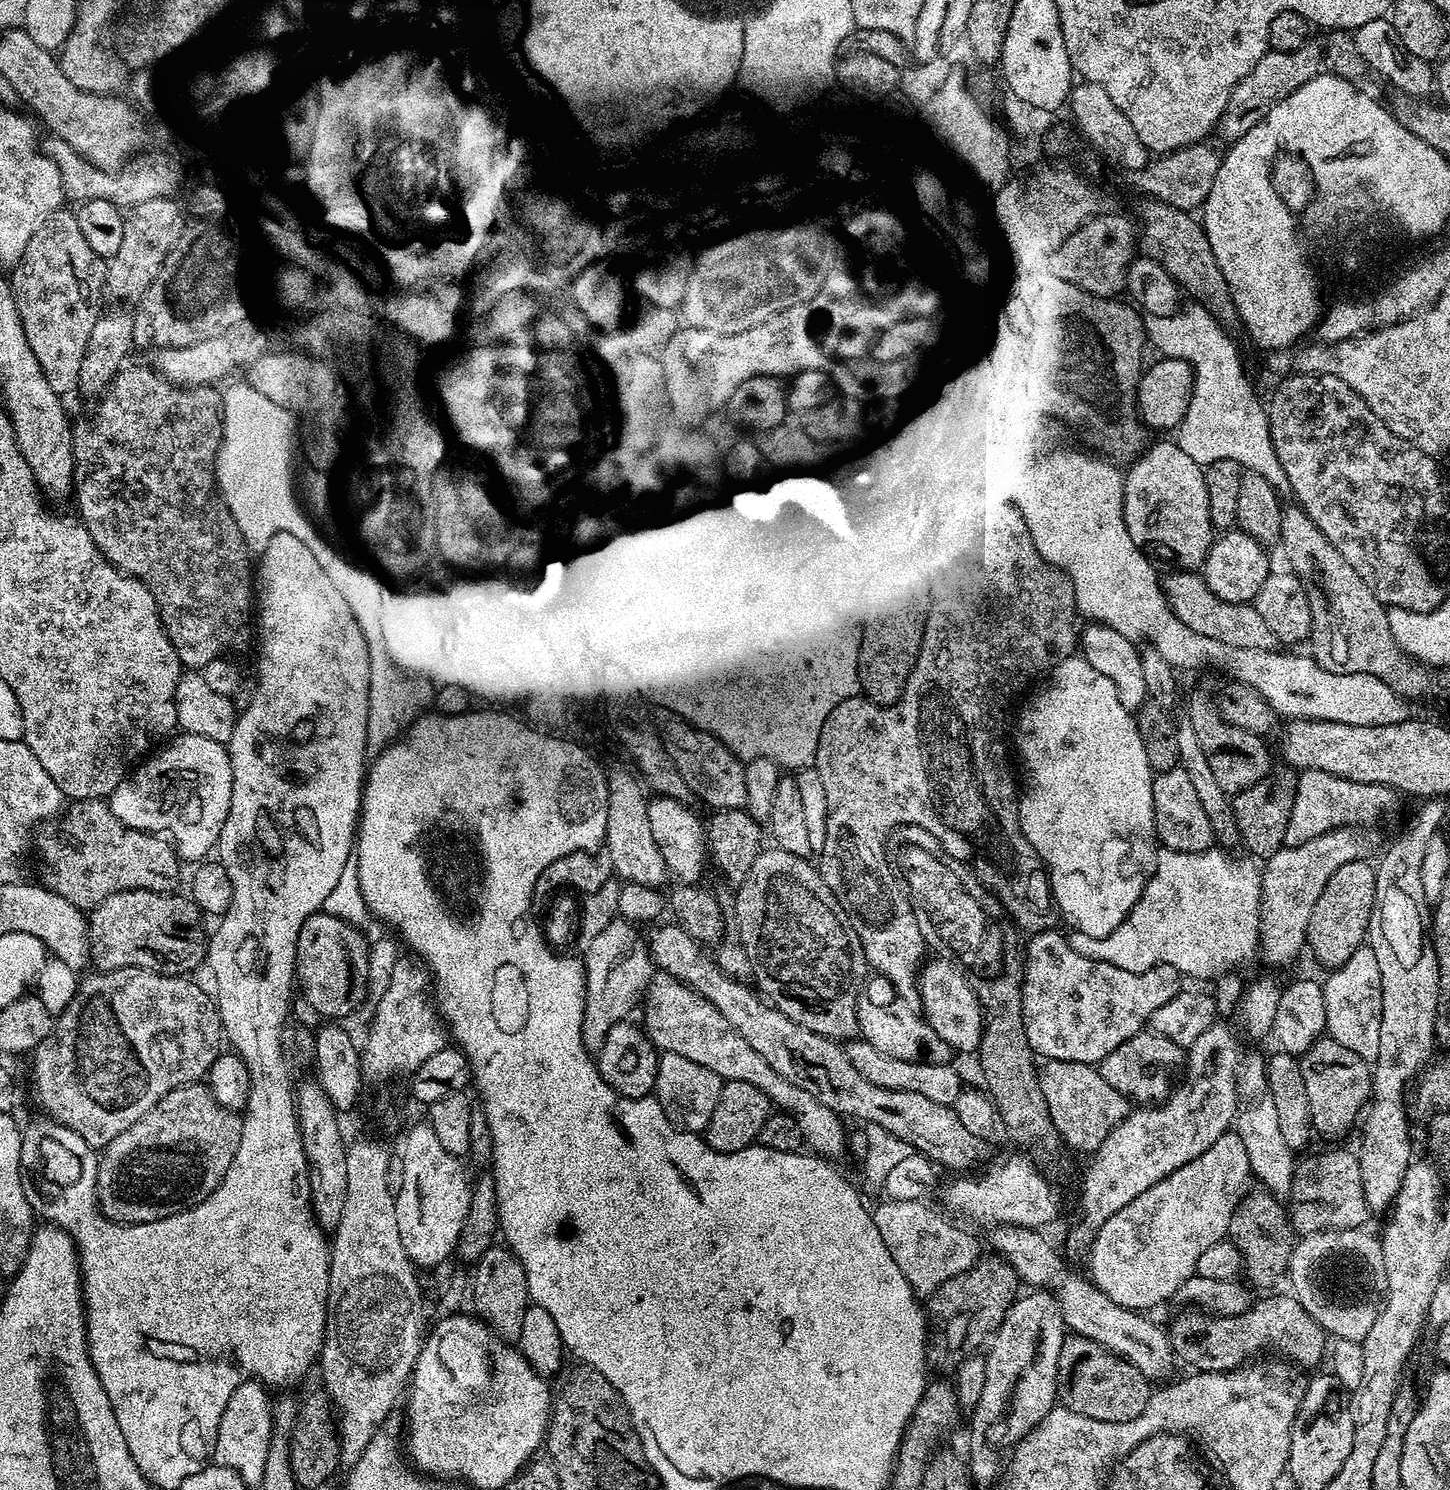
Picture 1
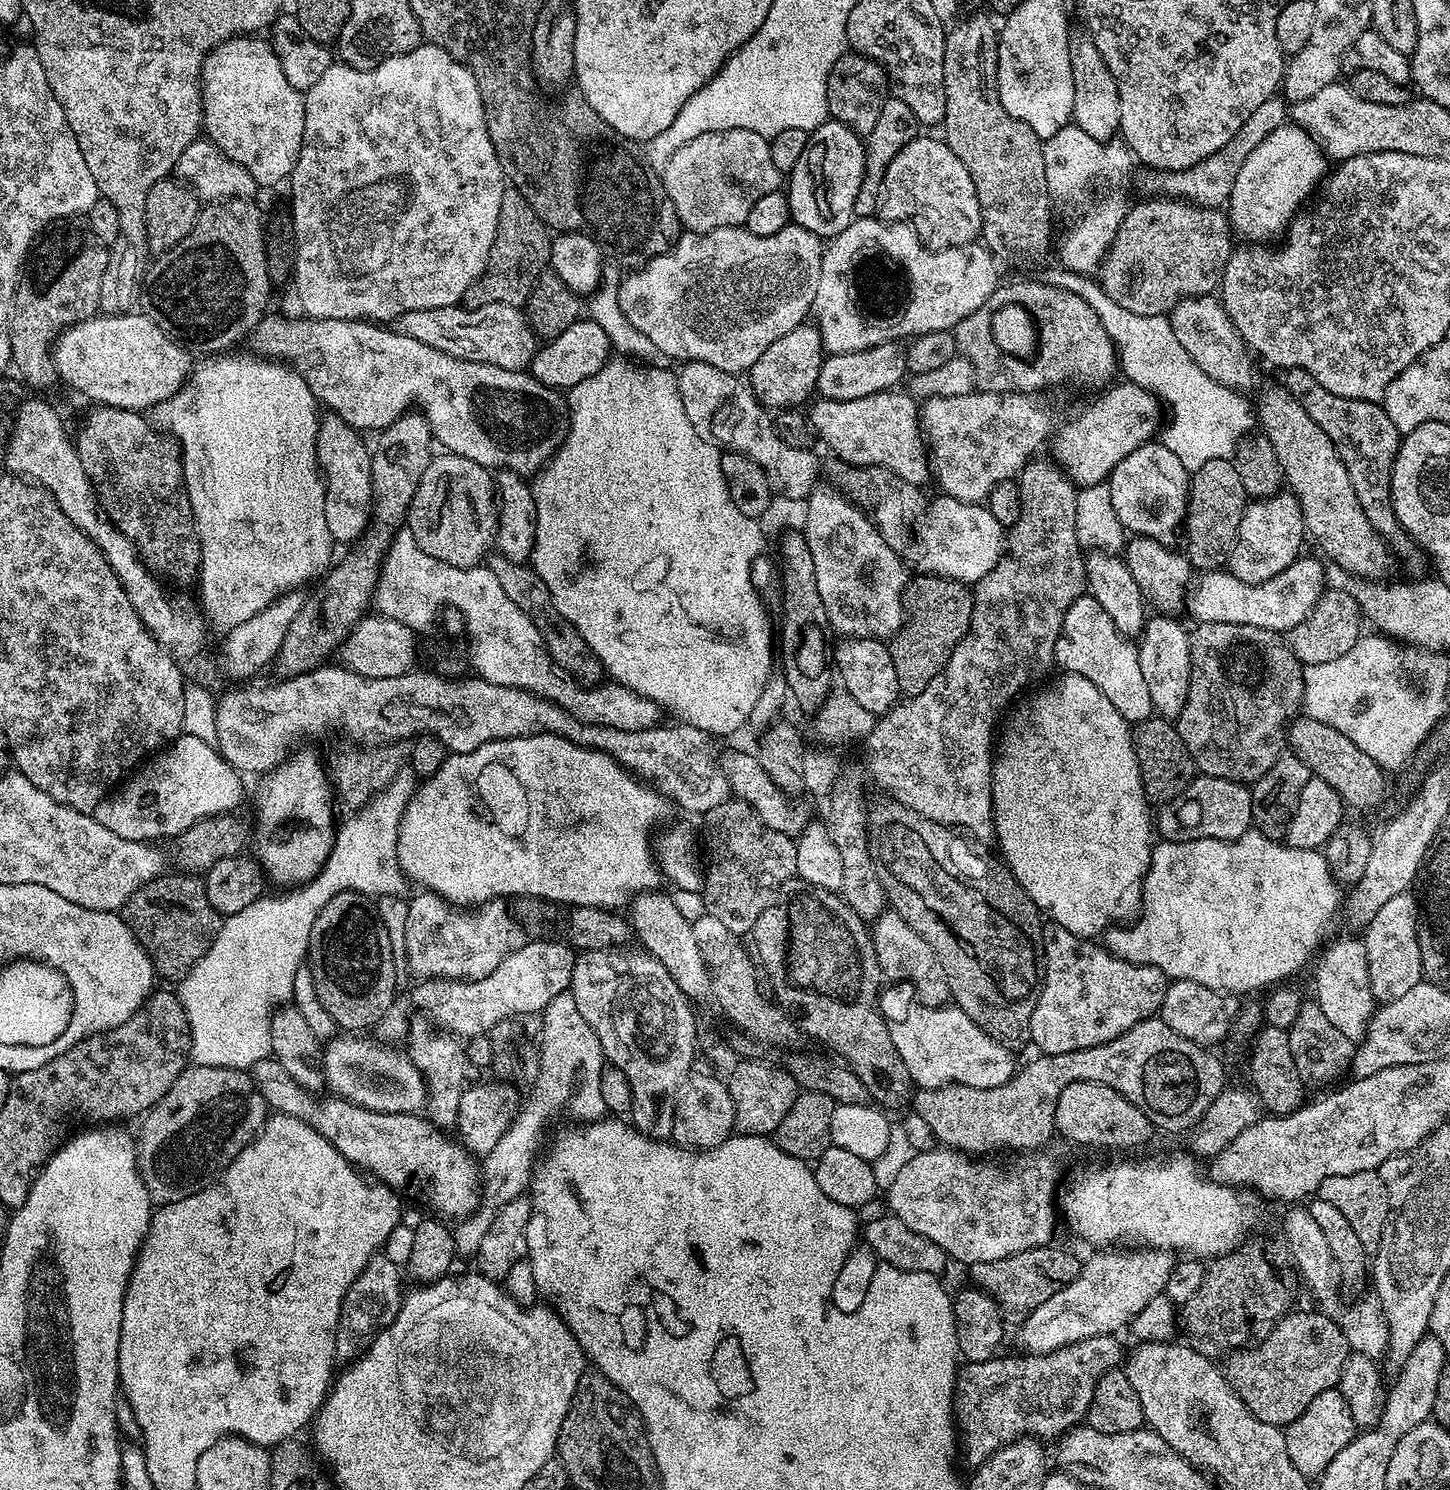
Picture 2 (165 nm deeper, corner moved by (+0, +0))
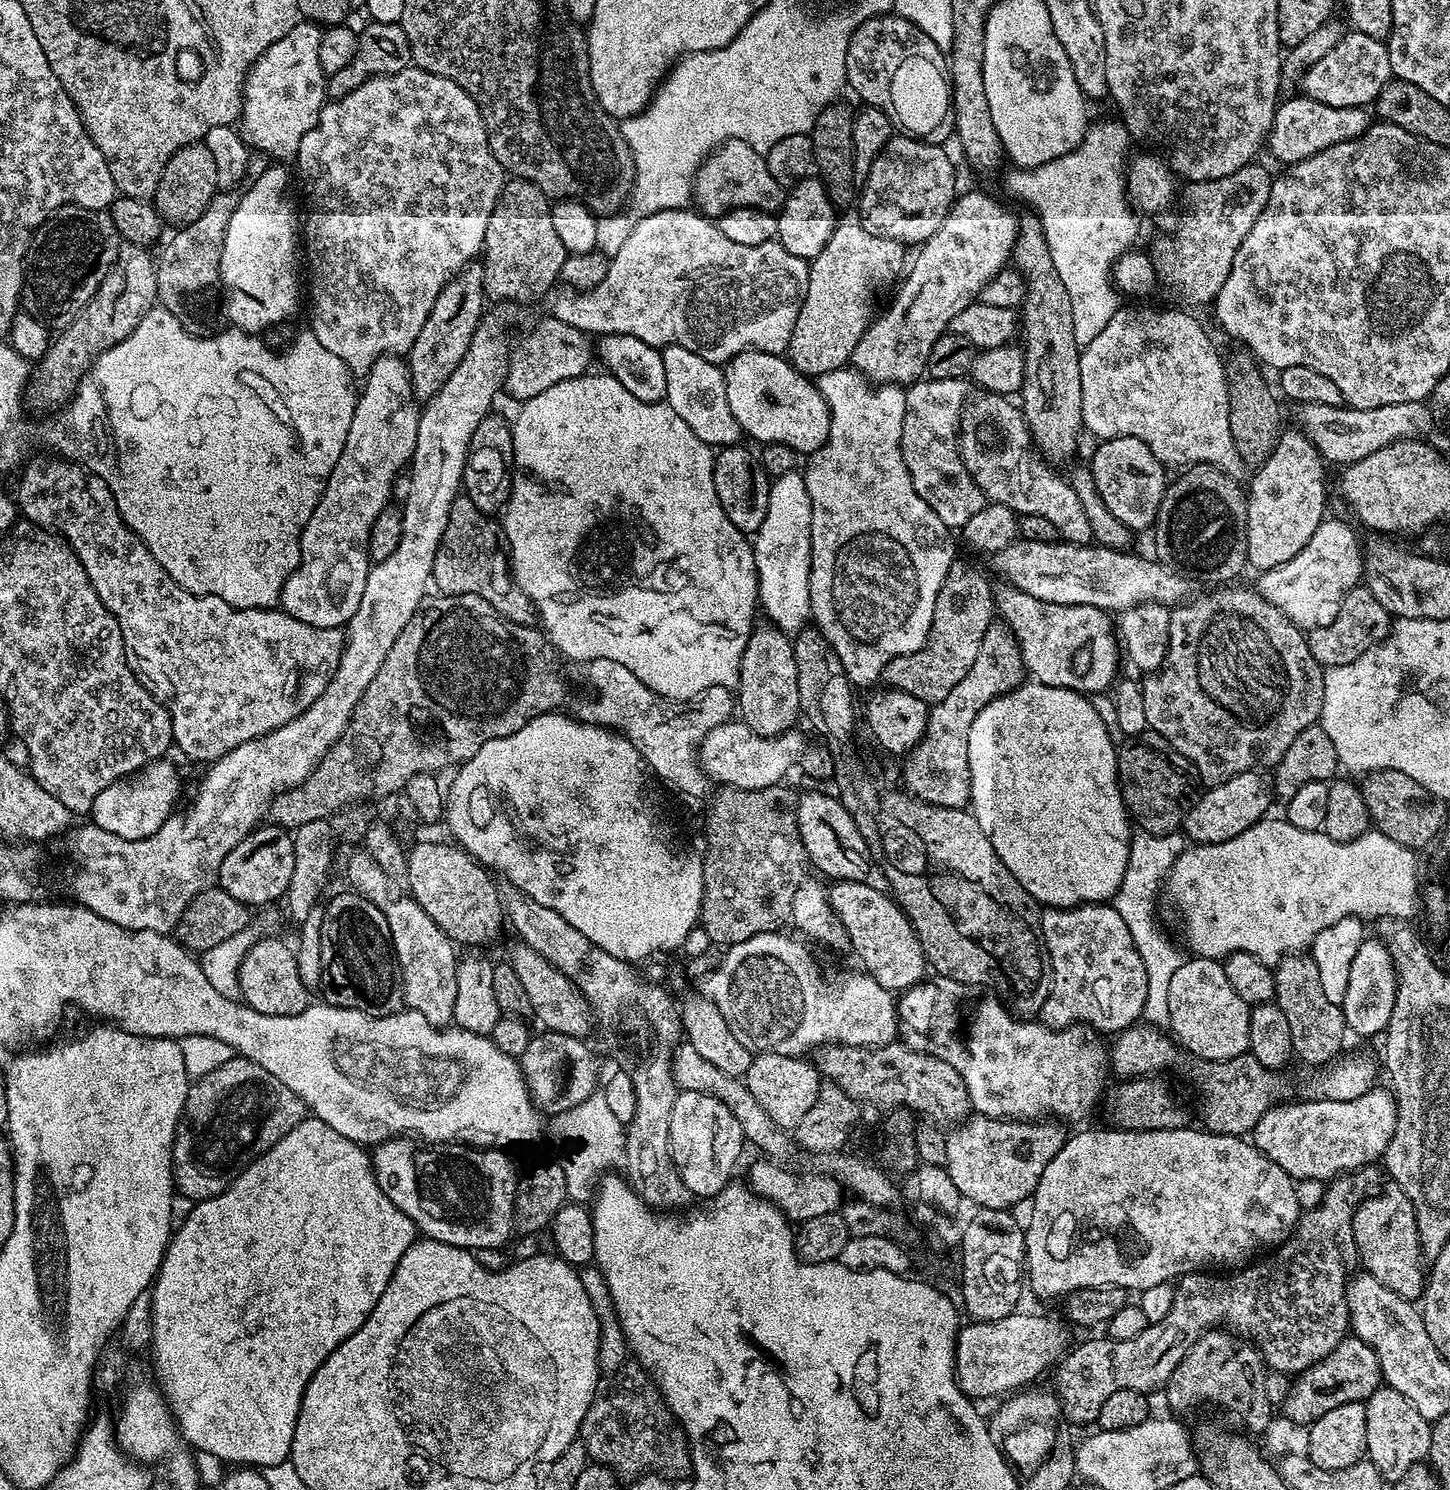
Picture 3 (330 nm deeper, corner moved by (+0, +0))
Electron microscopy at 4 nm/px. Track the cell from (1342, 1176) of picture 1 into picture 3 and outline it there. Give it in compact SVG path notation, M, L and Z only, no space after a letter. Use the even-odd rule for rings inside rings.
M1389 1183L1381 1187L1375 1196L1367 1196L1356 1207L1352 1225L1358 1260L1364 1263L1363 1271L1378 1278L1378 1282L1394 1290L1394 1294L1413 1302L1419 1301L1424 1294L1426 1272L1420 1269L1422 1249L1420 1235L1416 1233L1416 1211L1403 1190Z

